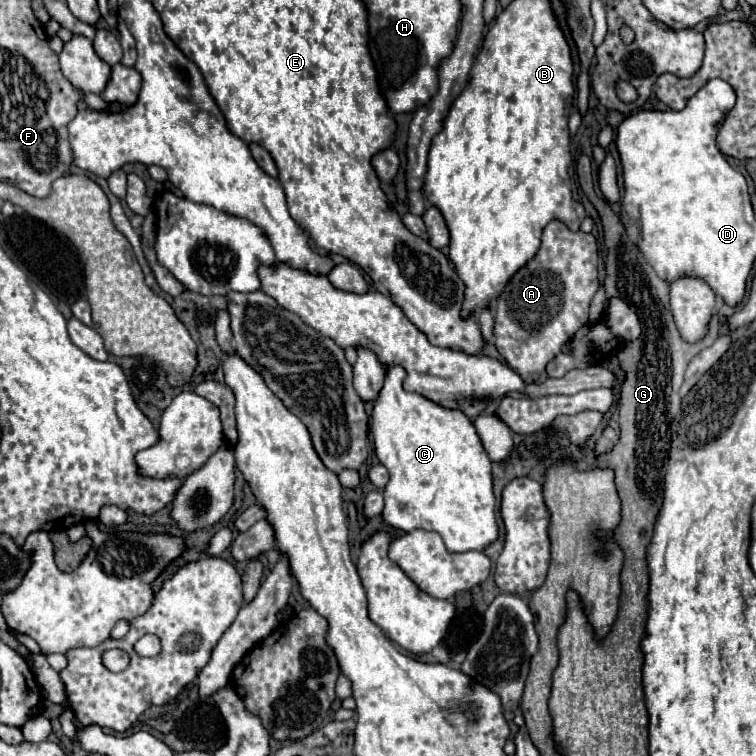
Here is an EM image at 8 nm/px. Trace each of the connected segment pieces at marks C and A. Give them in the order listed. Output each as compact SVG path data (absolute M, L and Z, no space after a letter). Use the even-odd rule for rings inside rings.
M392 368L392 372L386 372L384 388L374 402L370 420L374 452L390 472L390 482L384 488L386 506L382 512L382 522L402 532L414 528L438 532L448 552L482 552L498 540L498 524L494 514L496 498L492 490L492 462L478 438L472 420L468 420L462 412L448 412L446 408L424 400L424 396L404 392L402 380L402 368Z
M552 220L544 228L536 258L516 272L496 300L494 346L526 384L536 382L546 370L546 364L588 322L590 300L598 286L596 238L592 234L572 232L562 222Z

